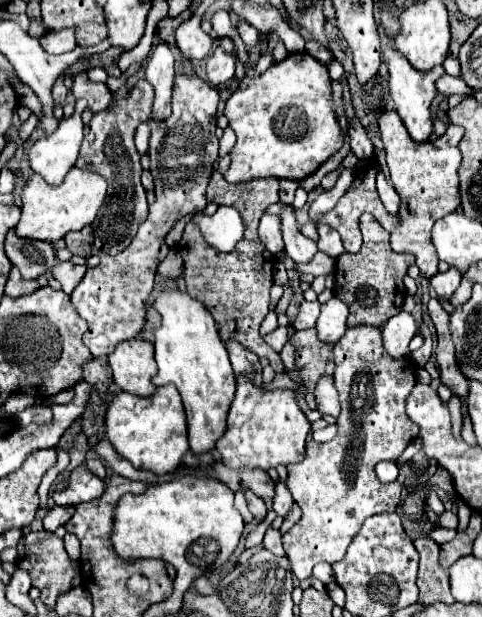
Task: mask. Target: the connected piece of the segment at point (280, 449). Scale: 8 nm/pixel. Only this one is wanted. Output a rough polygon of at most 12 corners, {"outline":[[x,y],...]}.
{"outline":[[237,378],[227,468],[303,460],[311,422],[293,390]]}

